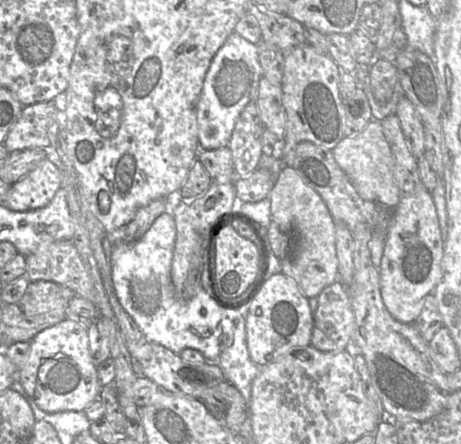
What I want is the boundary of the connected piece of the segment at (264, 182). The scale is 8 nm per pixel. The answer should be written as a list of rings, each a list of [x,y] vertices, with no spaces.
[[[257,167],[247,177],[236,178],[234,181],[238,202],[258,202],[268,198],[273,185],[272,173],[263,167]]]

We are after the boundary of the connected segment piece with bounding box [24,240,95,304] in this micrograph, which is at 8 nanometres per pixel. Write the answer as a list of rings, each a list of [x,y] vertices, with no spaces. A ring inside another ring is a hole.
[[[72,240],[42,243],[33,254],[26,256],[26,274],[24,276],[30,282],[39,280],[55,282],[95,304],[95,287]]]

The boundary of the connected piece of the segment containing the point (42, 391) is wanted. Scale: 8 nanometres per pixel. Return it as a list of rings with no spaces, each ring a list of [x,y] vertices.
[[[66,318],[39,332],[30,341],[28,358],[18,369],[17,379],[27,395],[47,413],[84,411],[102,389],[89,352],[88,329],[76,318]]]

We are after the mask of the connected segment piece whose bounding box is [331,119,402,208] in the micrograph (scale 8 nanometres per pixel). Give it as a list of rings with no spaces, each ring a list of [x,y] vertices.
[[[371,119],[356,136],[348,136],[331,150],[334,160],[353,184],[358,195],[366,201],[395,208],[402,196],[394,179],[394,158],[385,139],[381,121]]]

